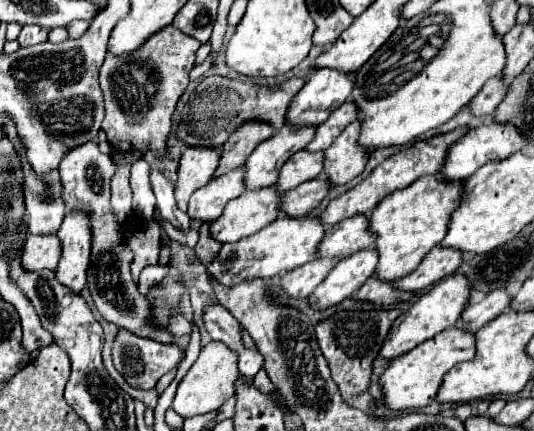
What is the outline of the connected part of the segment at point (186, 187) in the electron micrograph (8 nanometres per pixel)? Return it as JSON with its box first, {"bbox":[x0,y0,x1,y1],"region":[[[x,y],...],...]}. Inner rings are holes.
{"bbox":[174,147,220,211],"region":[[[190,147],[184,149],[178,161],[178,179],[174,185],[176,203],[186,211],[190,195],[206,185],[214,177],[214,169],[218,167],[220,151],[206,147]]]}

